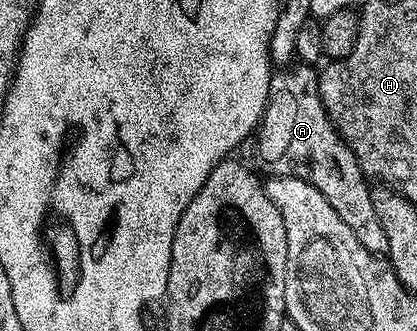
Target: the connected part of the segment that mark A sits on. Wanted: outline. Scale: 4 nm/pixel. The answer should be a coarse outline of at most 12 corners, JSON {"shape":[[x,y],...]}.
{"shape":[[272,73],[257,127],[268,175],[329,200],[386,255],[372,187],[319,95],[319,75]]}

